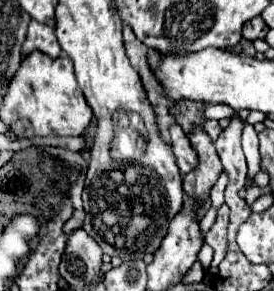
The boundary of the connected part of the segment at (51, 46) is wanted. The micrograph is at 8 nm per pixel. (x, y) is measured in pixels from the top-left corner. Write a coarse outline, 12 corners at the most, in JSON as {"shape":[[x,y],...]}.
{"shape":[[39,21],[29,23],[23,55],[43,51],[61,55],[55,29]]}

